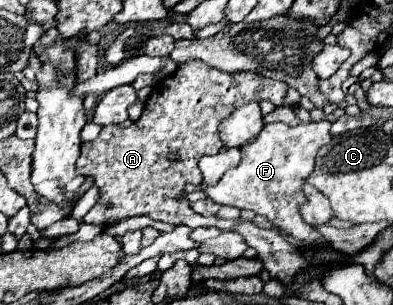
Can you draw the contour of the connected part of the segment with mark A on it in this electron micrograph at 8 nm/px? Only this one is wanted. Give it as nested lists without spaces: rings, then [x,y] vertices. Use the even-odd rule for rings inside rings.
[[[197,60],[181,64],[171,76],[153,86],[137,122],[129,128],[105,126],[93,142],[81,144],[77,174],[93,176],[99,188],[99,200],[85,214],[83,222],[109,226],[131,216],[149,216],[159,222],[185,224],[189,228],[215,226],[219,230],[235,230],[237,222],[233,220],[195,214],[183,198],[183,186],[189,184],[189,176],[201,176],[197,168],[201,156],[217,154],[223,148],[217,130],[221,120],[249,102],[271,100],[275,106],[283,106],[285,96],[287,86],[283,82],[253,72],[221,72]],[[169,180],[187,182],[171,184]]]

